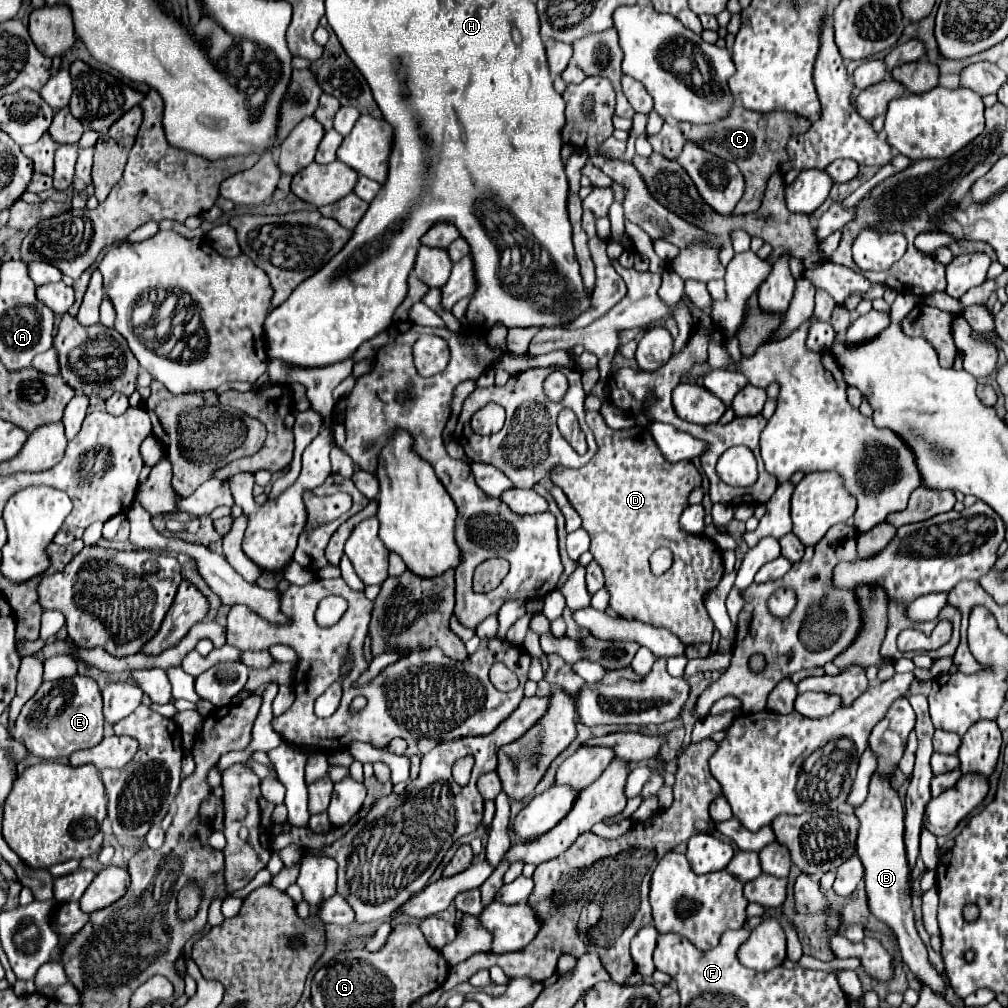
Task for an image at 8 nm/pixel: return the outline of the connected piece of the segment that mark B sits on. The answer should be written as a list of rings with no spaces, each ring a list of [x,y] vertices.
[[[871,778],[867,800],[855,808],[855,816],[859,818],[859,834],[857,834],[857,854],[865,866],[865,890],[867,890],[867,902],[871,914],[885,922],[899,940],[903,962],[909,966],[909,970],[931,990],[945,996],[947,984],[943,974],[939,974],[931,962],[927,960],[927,948],[921,942],[915,924],[913,924],[913,908],[911,908],[911,884],[909,884],[909,872],[907,866],[907,854],[905,854],[905,842],[903,842],[903,804],[897,796],[897,792],[891,788],[891,784],[883,778]]]

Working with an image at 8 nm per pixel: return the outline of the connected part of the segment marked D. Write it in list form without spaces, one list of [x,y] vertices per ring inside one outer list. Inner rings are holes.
[[[587,412],[587,426],[595,436],[597,454],[579,470],[557,466],[549,476],[551,482],[565,492],[571,506],[583,518],[583,528],[591,536],[589,552],[605,574],[605,588],[611,596],[609,606],[619,618],[667,628],[687,646],[697,642],[709,644],[713,636],[713,620],[709,618],[703,604],[703,594],[709,588],[715,588],[723,578],[723,558],[719,554],[721,550],[715,550],[711,538],[703,534],[689,534],[679,526],[679,518],[689,506],[687,498],[691,490],[701,486],[701,474],[693,462],[667,462],[659,454],[659,448],[655,446],[655,440],[645,426],[611,430],[599,412]],[[661,546],[667,546],[673,552],[673,566],[665,574],[655,576],[649,568],[649,556]]]

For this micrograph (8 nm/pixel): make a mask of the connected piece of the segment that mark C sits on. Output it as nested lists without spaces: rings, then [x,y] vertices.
[[[735,104],[731,110],[731,116],[717,124],[707,124],[707,126],[693,126],[693,124],[685,124],[685,122],[679,124],[679,128],[683,130],[687,140],[695,140],[707,152],[711,152],[719,158],[731,160],[739,166],[741,174],[745,176],[745,196],[735,206],[735,210],[733,210],[735,216],[759,210],[769,176],[779,168],[779,164],[783,160],[787,160],[785,146],[787,146],[789,138],[793,134],[803,134],[809,126],[811,126],[811,122],[807,122],[805,118],[791,114],[791,112],[759,114],[759,112],[751,112],[751,110],[743,108],[741,104]]]

